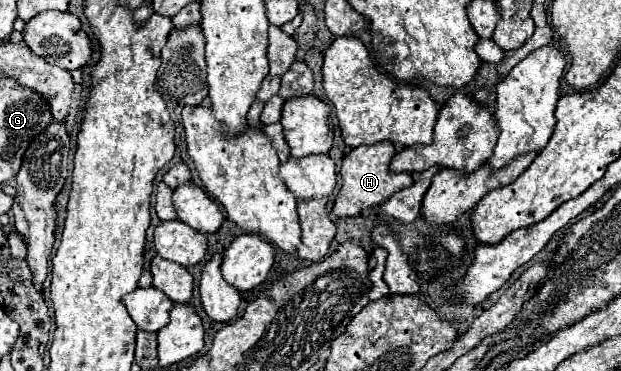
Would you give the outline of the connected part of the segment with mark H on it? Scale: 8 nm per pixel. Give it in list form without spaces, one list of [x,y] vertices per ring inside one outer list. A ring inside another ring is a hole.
[[[378,142],[372,146],[350,150],[342,162],[342,170],[340,170],[342,188],[336,196],[332,212],[336,216],[358,216],[366,208],[372,208],[376,204],[384,204],[394,192],[408,188],[412,182],[412,176],[410,174],[394,174],[388,168],[394,154],[396,154],[396,150],[394,150],[392,142]]]

